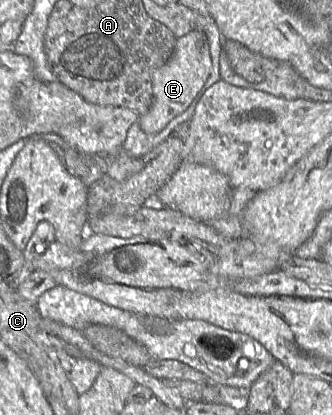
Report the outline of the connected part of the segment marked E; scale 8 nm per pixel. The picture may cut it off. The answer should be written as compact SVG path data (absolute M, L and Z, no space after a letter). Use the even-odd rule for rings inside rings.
M194 31L178 38L170 59L153 73L153 103L139 118L141 129L146 134L157 134L172 119L184 112L207 82L211 68L209 44L202 33Z

